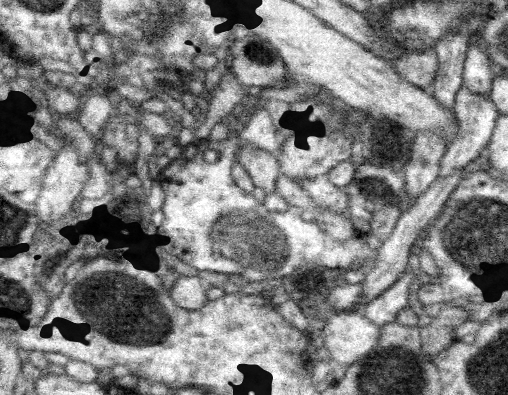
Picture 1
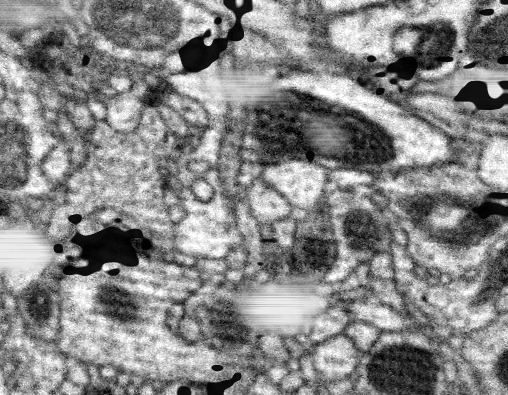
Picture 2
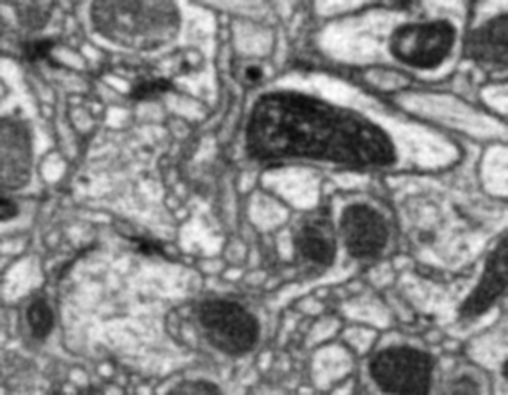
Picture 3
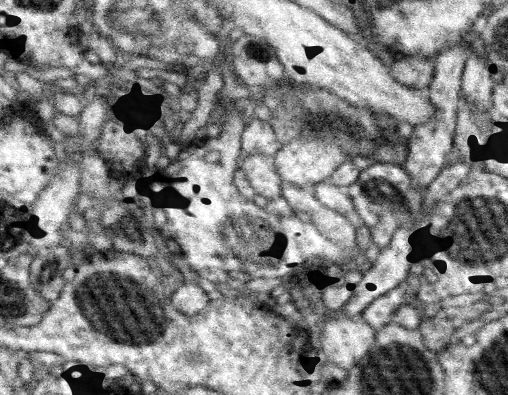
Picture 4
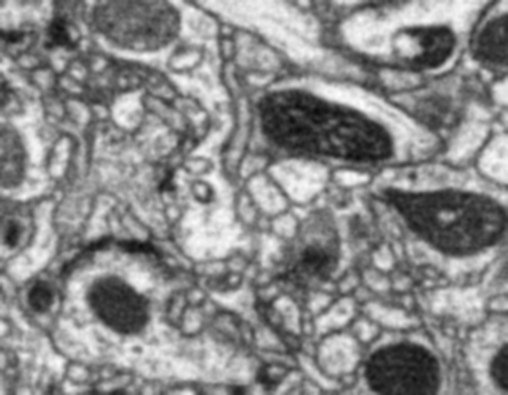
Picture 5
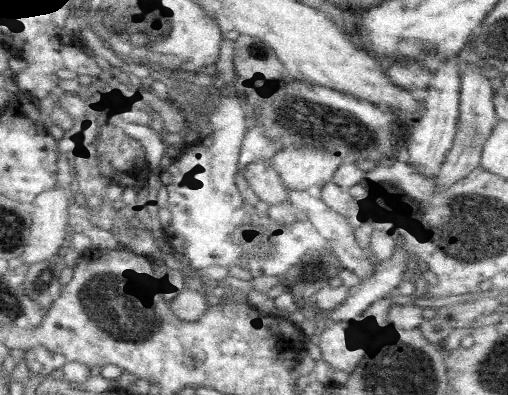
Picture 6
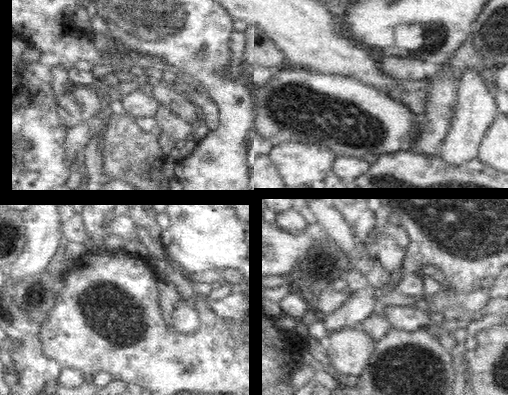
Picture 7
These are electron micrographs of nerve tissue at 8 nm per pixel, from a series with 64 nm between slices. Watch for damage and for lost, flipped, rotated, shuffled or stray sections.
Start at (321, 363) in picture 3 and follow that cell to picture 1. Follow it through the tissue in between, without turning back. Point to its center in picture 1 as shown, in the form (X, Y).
(350, 336)

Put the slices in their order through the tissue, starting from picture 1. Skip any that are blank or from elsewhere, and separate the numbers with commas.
1, 4, 6, 7, 5, 2, 3

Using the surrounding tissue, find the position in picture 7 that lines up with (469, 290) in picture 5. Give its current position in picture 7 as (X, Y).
(476, 291)

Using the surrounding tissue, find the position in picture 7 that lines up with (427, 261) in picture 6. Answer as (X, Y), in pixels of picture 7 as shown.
(434, 262)

